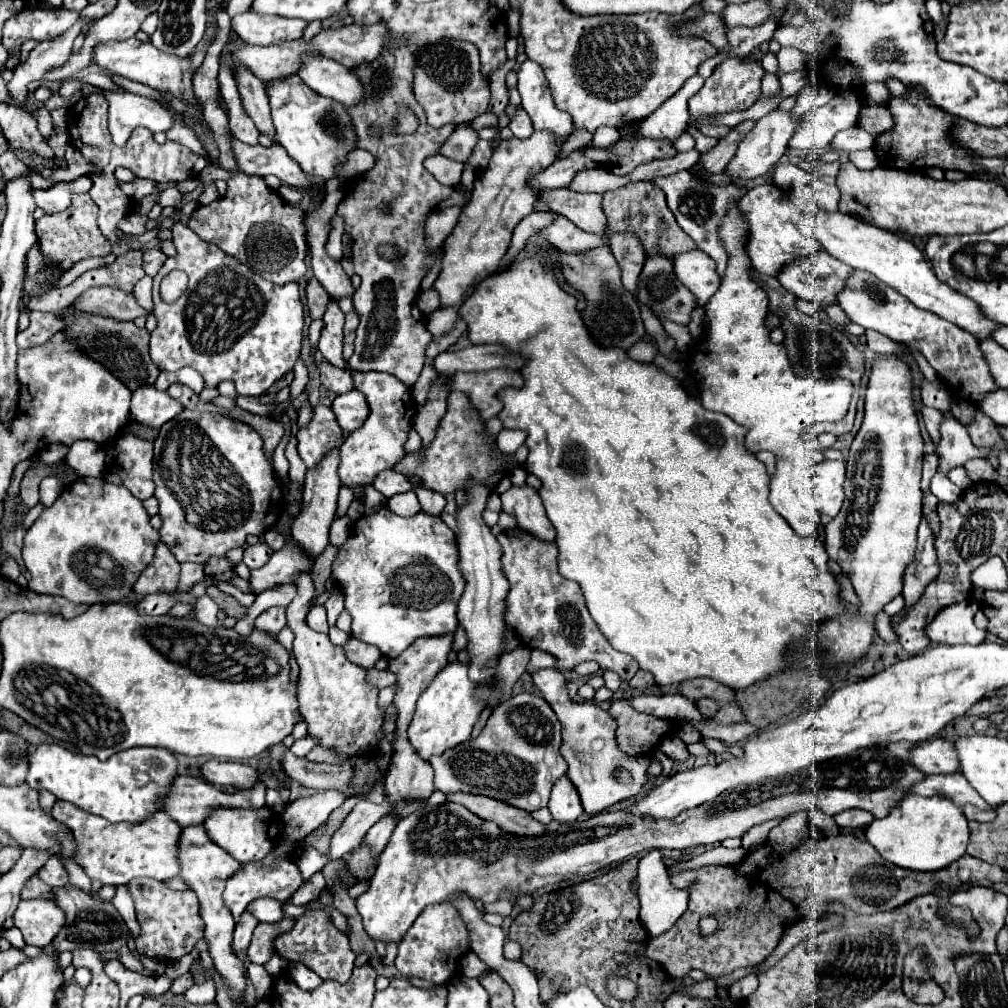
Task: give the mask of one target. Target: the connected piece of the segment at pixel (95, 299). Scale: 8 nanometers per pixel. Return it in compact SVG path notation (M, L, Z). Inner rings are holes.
M90 287L74 301L70 309L92 311L120 321L132 321L136 317L150 315L144 307L138 305L134 293L124 293L120 287Z

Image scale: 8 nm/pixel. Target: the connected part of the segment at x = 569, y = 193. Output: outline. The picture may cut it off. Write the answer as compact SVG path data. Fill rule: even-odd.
M568 187L540 191L540 195L542 195L542 203L548 209L568 217L582 231L604 235L604 213L600 207L602 195L578 193Z

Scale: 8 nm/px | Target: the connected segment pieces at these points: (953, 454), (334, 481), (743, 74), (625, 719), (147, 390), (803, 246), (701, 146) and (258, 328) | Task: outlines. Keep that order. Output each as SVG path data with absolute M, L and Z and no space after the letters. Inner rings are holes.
M946 415L942 425L940 425L940 435L942 441L936 445L936 453L938 453L938 473L948 475L950 469L964 465L968 459L985 458L994 467L994 480L997 480L998 460L995 455L985 455L972 443L968 429L964 425L960 425L960 421L956 421L954 417Z
M336 451L336 455L328 455L328 459L324 459L324 463L320 463L320 467L316 467L316 471L306 473L304 493L302 493L304 495L302 511L292 525L292 535L296 539L300 539L300 543L304 543L304 547L308 547L308 551L312 551L312 555L316 555L316 557L328 545L328 529L330 529L330 523L334 521L334 515L336 515L338 489L342 485L340 477L336 475L336 467L338 467L338 451Z
M724 59L714 73L706 79L704 87L688 101L688 111L694 117L704 113L726 113L726 111L742 111L752 107L760 97L764 69L760 63L748 63L740 59Z
M614 699L610 715L618 721L618 747L628 755L650 755L658 749L660 739L672 731L672 723L646 713L638 713L630 699Z
M154 385L138 387L132 393L130 415L134 421L160 429L168 419L176 417L182 411L182 405L174 401L166 391L154 389Z
M760 185L750 189L736 205L740 215L748 221L748 239L746 239L746 255L752 261L752 267L764 271L766 275L776 275L780 267L790 263L796 255L816 253L820 243L812 237L804 237L792 221L792 209L786 201L786 193L776 185Z
M688 127L686 129L692 137L696 140L695 149L697 149L701 153L706 153L710 149L715 147L715 143L713 143L713 139L711 137L705 137L696 127Z
M182 223L172 225L174 233L174 247L176 257L168 257L164 267L154 277L154 317L158 321L156 329L150 333L150 357L162 371L178 371L182 367L192 367L204 377L204 387L214 389L222 381L234 381L238 395L252 395L260 397L264 395L282 375L292 371L294 363L300 357L300 341L302 341L302 325L304 325L304 309L300 301L300 287L298 283L286 283L286 285L274 285L270 281L264 281L262 277L254 275L246 265L238 263L222 253L220 249L212 247L210 243L202 241L190 227ZM228 263L234 263L234 287L226 293L228 281L224 275L224 267ZM174 269L180 269L188 275L190 283L186 293L176 303L164 303L158 293L158 285L162 277Z

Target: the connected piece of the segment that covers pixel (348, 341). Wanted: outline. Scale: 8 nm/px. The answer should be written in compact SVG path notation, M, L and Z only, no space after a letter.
M348 313L346 315L346 323L344 323L344 359L348 361L352 351L354 351L354 331L358 327L358 319L356 319L356 313Z

